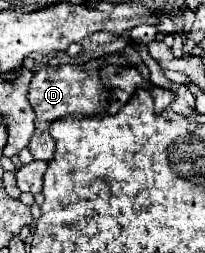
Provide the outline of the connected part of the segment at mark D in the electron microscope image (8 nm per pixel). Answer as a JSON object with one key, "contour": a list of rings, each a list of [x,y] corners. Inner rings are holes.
{"contour":[[[93,58],[83,66],[59,66],[59,68],[41,68],[39,72],[35,72],[31,84],[29,84],[29,104],[35,110],[35,134],[29,142],[29,150],[33,154],[35,160],[43,160],[49,162],[53,158],[55,152],[55,142],[49,136],[49,124],[57,118],[81,112],[81,114],[101,114],[107,110],[107,100],[109,100],[109,92],[107,88],[101,84],[99,80],[99,66],[101,66],[103,58]]]}

